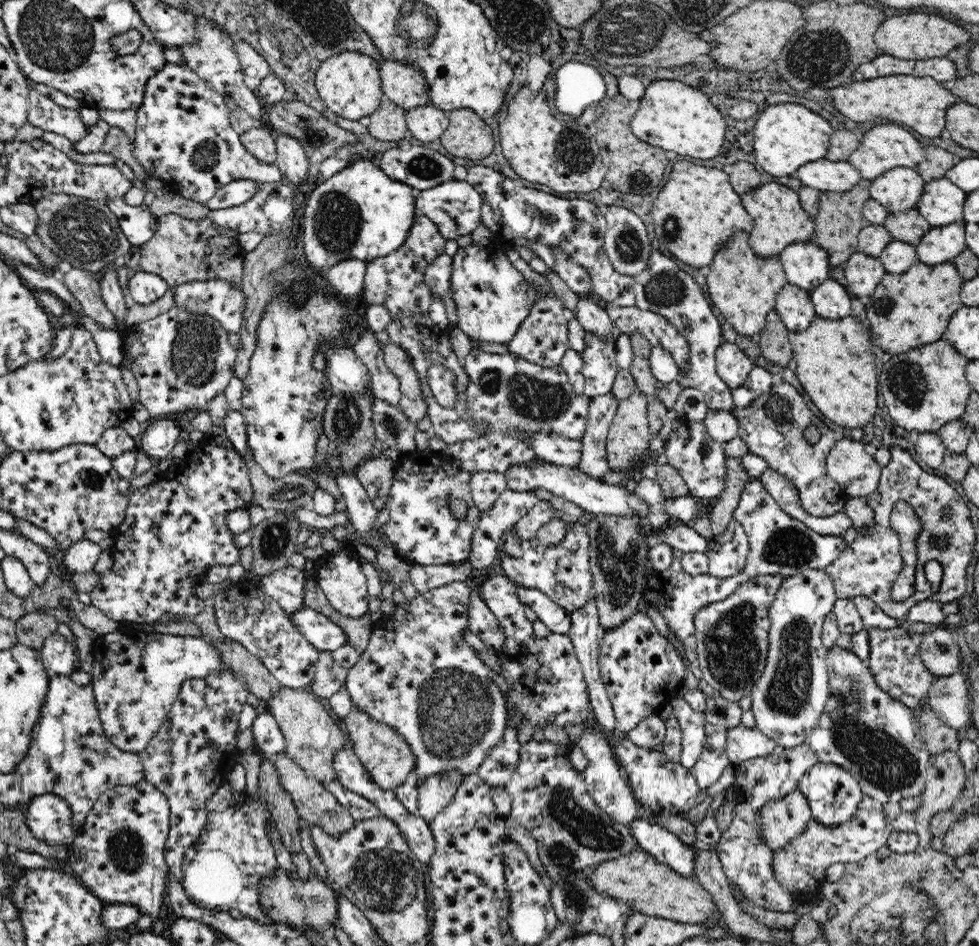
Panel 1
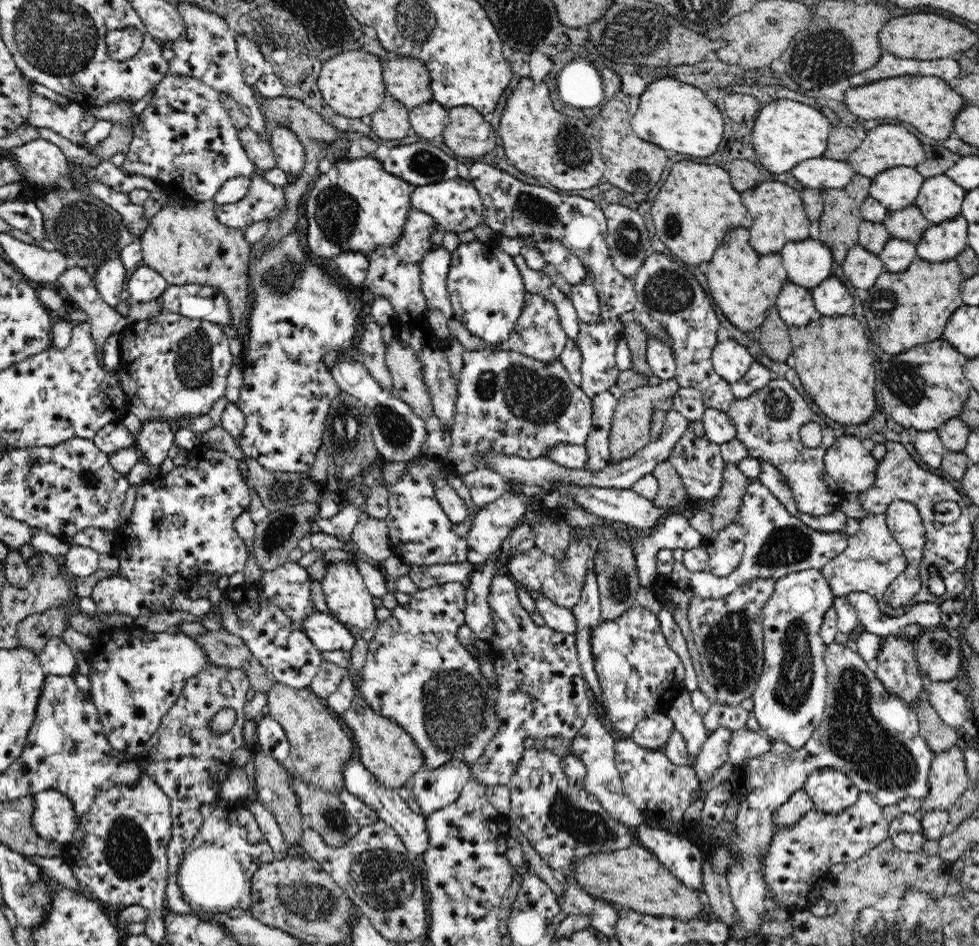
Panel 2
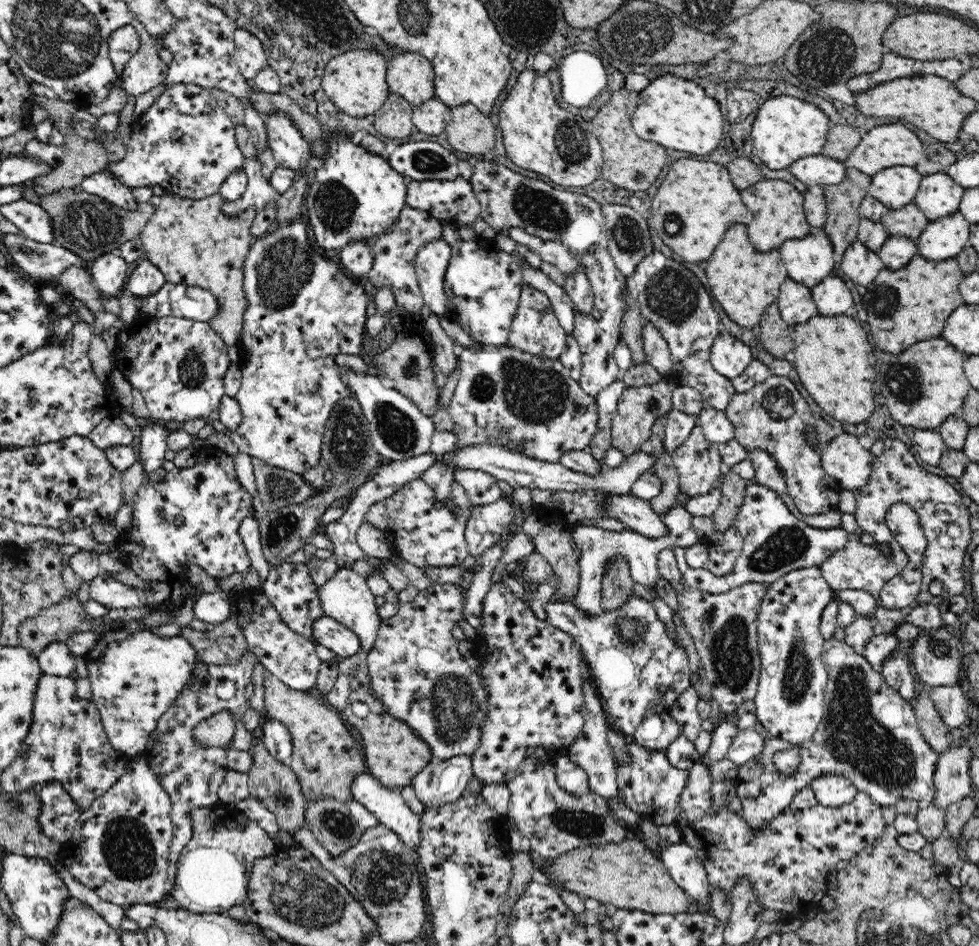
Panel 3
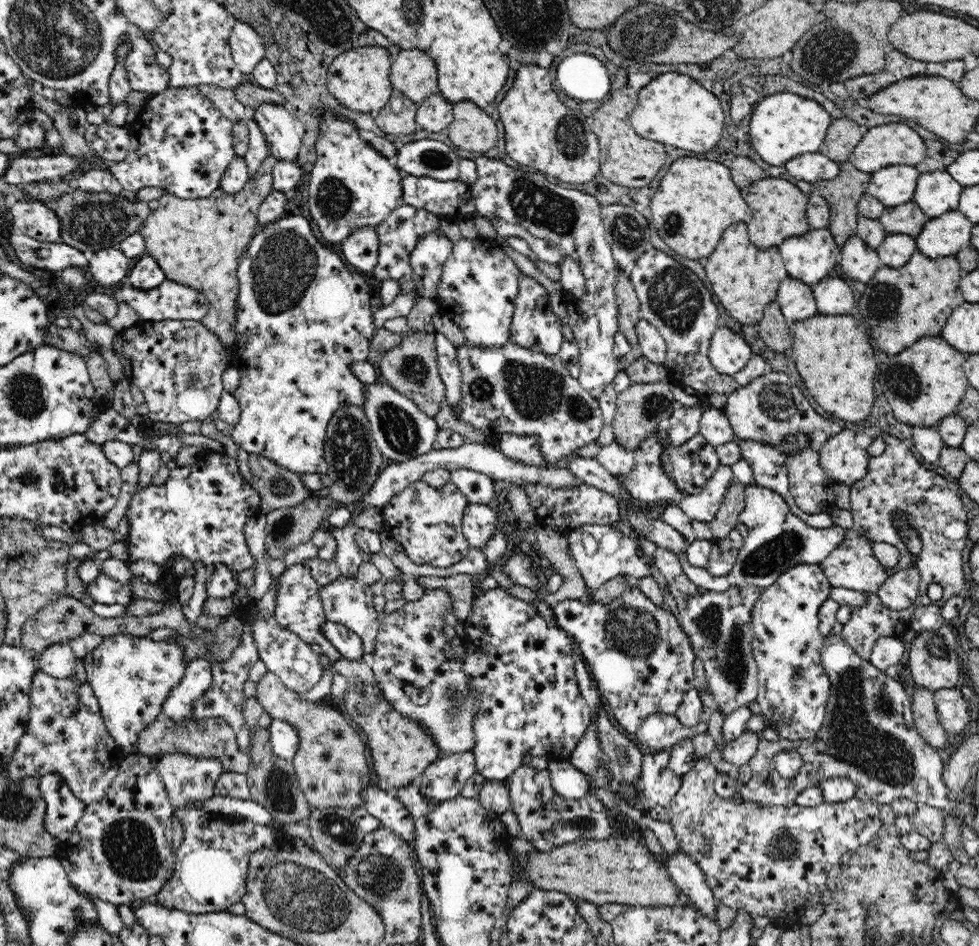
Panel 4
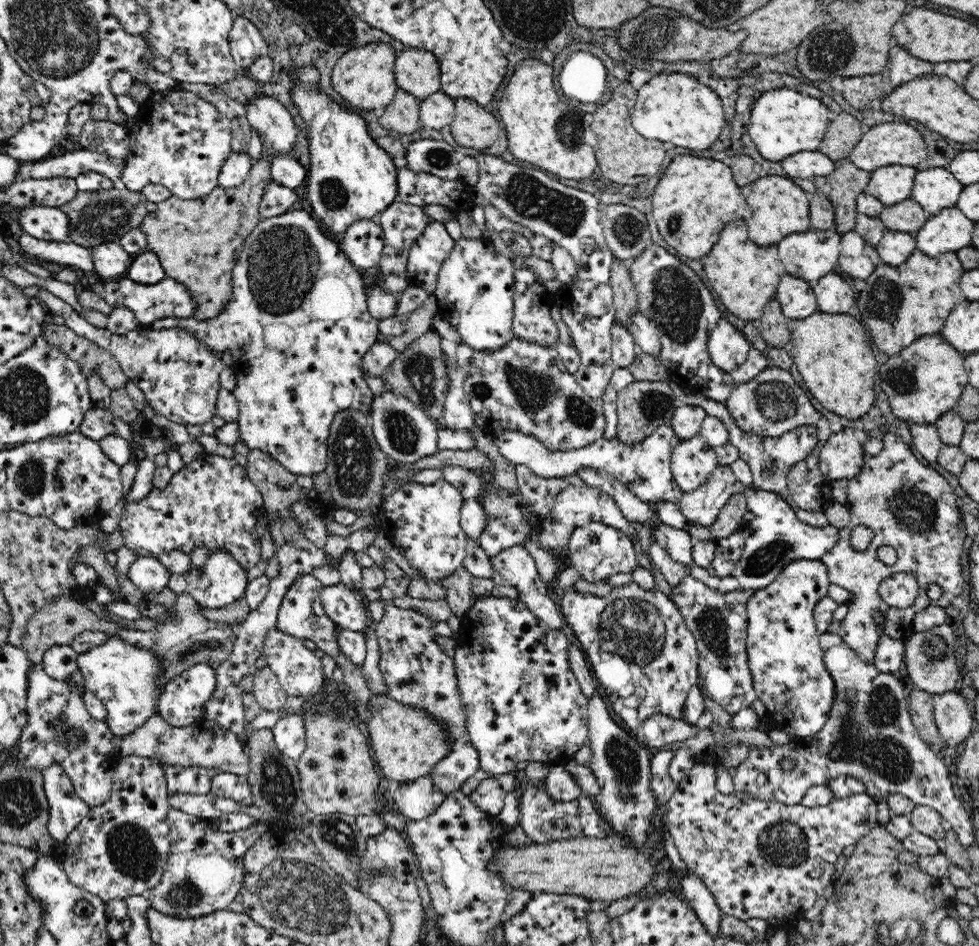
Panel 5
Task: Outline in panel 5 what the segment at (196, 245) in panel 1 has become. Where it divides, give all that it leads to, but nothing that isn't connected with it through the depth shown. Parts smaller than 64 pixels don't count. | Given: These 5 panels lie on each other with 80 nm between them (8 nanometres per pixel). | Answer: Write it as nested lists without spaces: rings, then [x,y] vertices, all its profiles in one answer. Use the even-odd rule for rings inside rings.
[[[272,155],[264,156],[251,168],[247,180],[235,189],[218,185],[210,194],[192,200],[184,200],[171,194],[170,198],[157,203],[156,210],[149,212],[140,226],[147,238],[146,250],[156,254],[167,276],[184,285],[197,304],[197,311],[193,316],[194,322],[216,318],[231,301],[232,273],[240,248],[262,220],[259,213],[260,203],[267,184],[272,180]]]

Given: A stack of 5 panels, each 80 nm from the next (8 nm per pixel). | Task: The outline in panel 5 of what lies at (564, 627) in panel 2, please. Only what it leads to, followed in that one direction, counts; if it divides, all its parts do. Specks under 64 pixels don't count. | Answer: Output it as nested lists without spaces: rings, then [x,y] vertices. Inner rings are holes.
[[[634,581],[614,587],[606,596],[584,595],[578,591],[566,591],[560,602],[560,614],[582,644],[583,653],[591,662],[591,671],[612,704],[614,717],[630,734],[647,718],[664,714],[682,719],[682,708],[688,692],[698,678],[698,647],[692,631],[686,627],[675,601],[661,591],[642,589]]]

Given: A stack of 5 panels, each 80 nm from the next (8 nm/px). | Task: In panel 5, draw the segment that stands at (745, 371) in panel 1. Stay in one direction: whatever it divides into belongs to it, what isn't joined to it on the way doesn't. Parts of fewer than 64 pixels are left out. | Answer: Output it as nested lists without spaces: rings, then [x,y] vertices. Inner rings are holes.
[[[720,319],[714,330],[709,334],[707,342],[708,354],[714,365],[727,373],[736,370],[746,362],[750,341],[726,319]]]

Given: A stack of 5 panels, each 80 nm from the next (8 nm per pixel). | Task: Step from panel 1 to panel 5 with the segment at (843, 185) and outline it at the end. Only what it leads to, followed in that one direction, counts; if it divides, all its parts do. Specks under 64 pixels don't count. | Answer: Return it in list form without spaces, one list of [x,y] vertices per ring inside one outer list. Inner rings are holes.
[[[818,150],[791,154],[784,158],[781,164],[784,172],[792,180],[795,178],[813,180],[819,176],[828,176],[835,167],[835,161]]]

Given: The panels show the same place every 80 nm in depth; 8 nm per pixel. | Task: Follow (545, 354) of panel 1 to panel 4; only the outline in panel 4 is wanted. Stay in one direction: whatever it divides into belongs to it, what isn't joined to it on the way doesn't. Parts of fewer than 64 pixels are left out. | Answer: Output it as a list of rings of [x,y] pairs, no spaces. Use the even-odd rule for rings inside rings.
[[[522,274],[519,280],[519,291],[515,300],[515,313],[509,328],[510,338],[516,345],[536,349],[548,355],[558,355],[564,335],[563,325],[556,318],[549,304],[549,292],[528,275]]]

